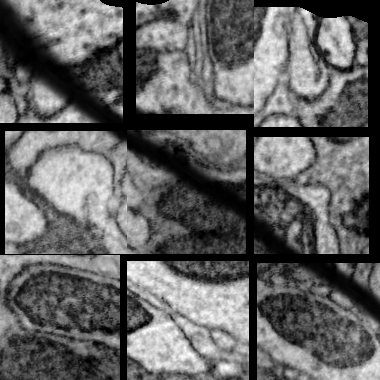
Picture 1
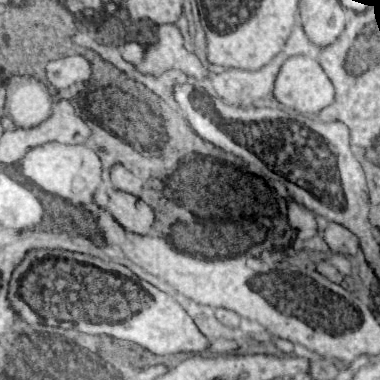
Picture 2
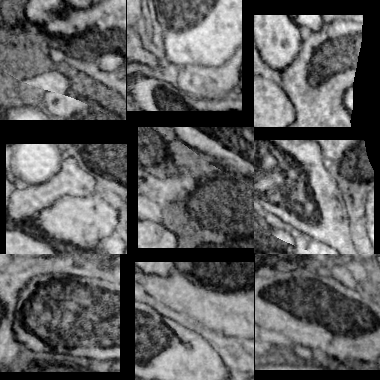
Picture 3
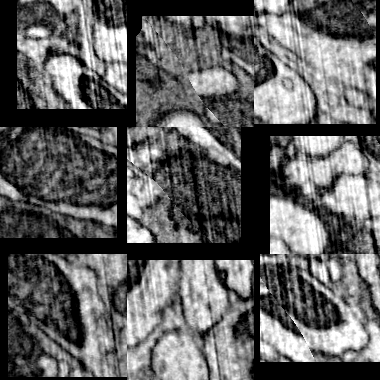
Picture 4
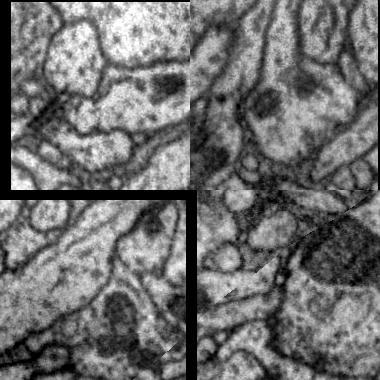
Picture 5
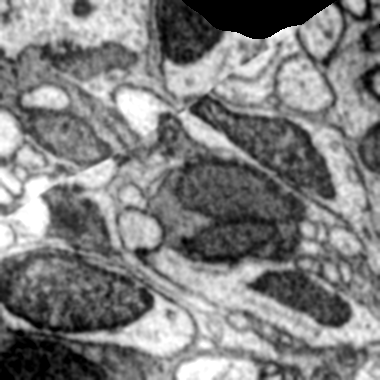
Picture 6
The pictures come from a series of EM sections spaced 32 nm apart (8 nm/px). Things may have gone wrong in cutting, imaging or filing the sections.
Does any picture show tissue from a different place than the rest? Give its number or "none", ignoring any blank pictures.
5

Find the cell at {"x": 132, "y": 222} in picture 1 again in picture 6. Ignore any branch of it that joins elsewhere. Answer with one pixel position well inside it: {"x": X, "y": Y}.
{"x": 140, "y": 232}

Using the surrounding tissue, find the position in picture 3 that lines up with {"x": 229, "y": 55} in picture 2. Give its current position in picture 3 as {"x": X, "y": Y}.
{"x": 191, "y": 50}

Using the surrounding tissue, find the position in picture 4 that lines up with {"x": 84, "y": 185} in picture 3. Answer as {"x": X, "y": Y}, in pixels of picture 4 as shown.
{"x": 361, "y": 165}

